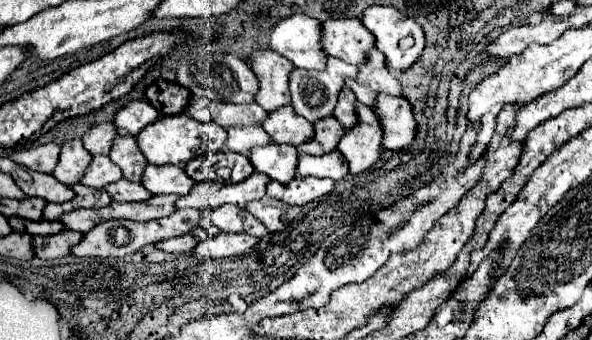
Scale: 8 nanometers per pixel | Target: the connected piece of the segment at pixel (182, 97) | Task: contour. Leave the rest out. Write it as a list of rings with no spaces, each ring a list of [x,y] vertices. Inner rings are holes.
[[[158,80],[158,82],[150,84],[146,88],[144,96],[148,98],[148,102],[154,104],[154,108],[162,116],[184,112],[188,106],[188,100],[190,100],[190,92],[186,92],[186,88],[182,88],[176,82],[166,82],[166,80]]]

